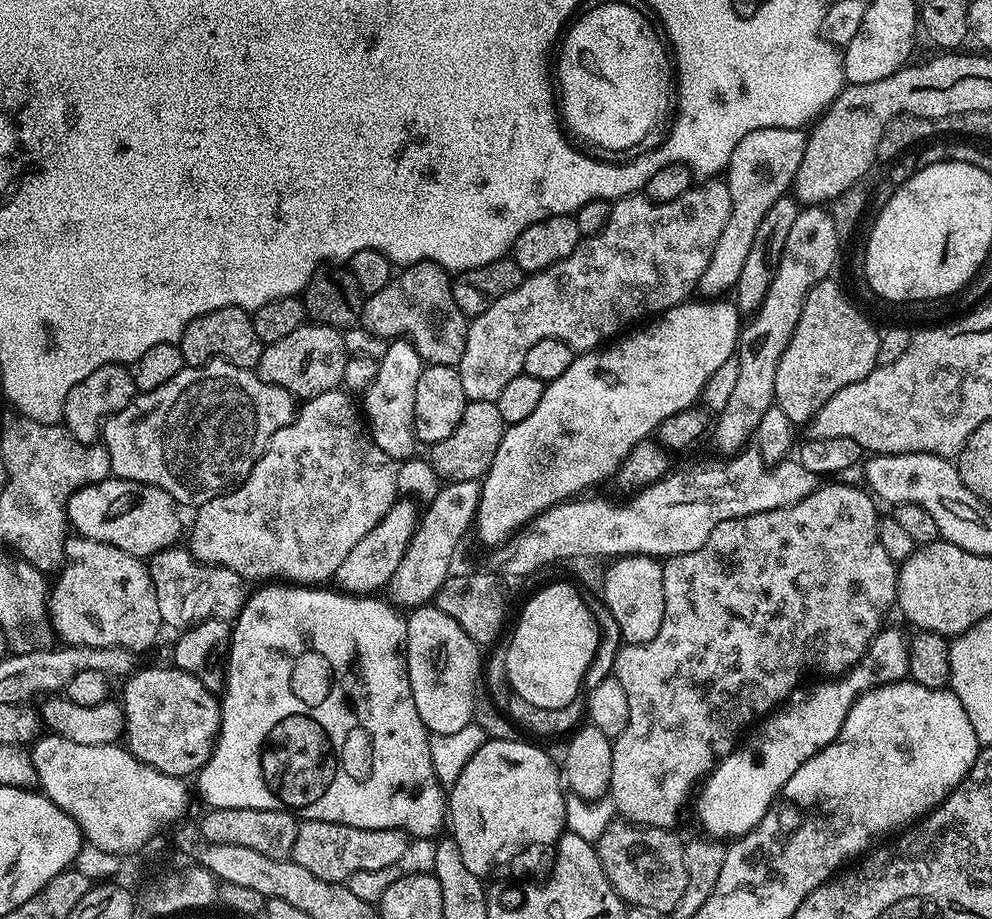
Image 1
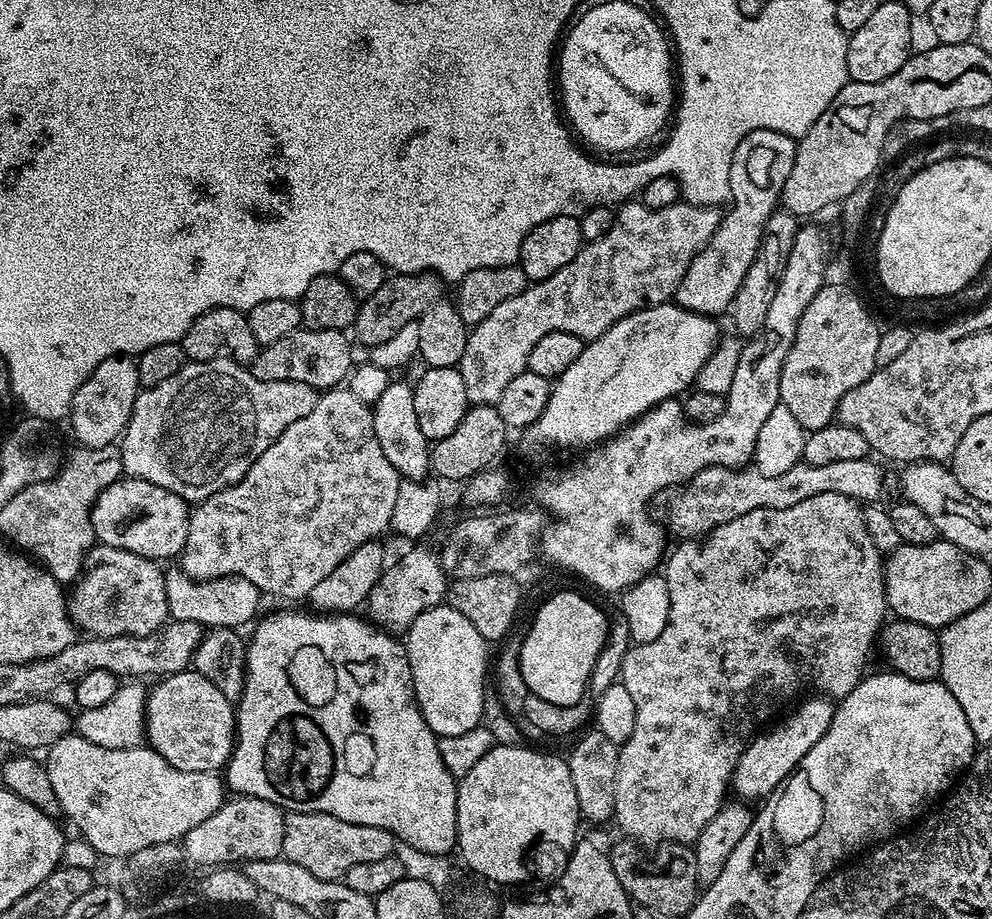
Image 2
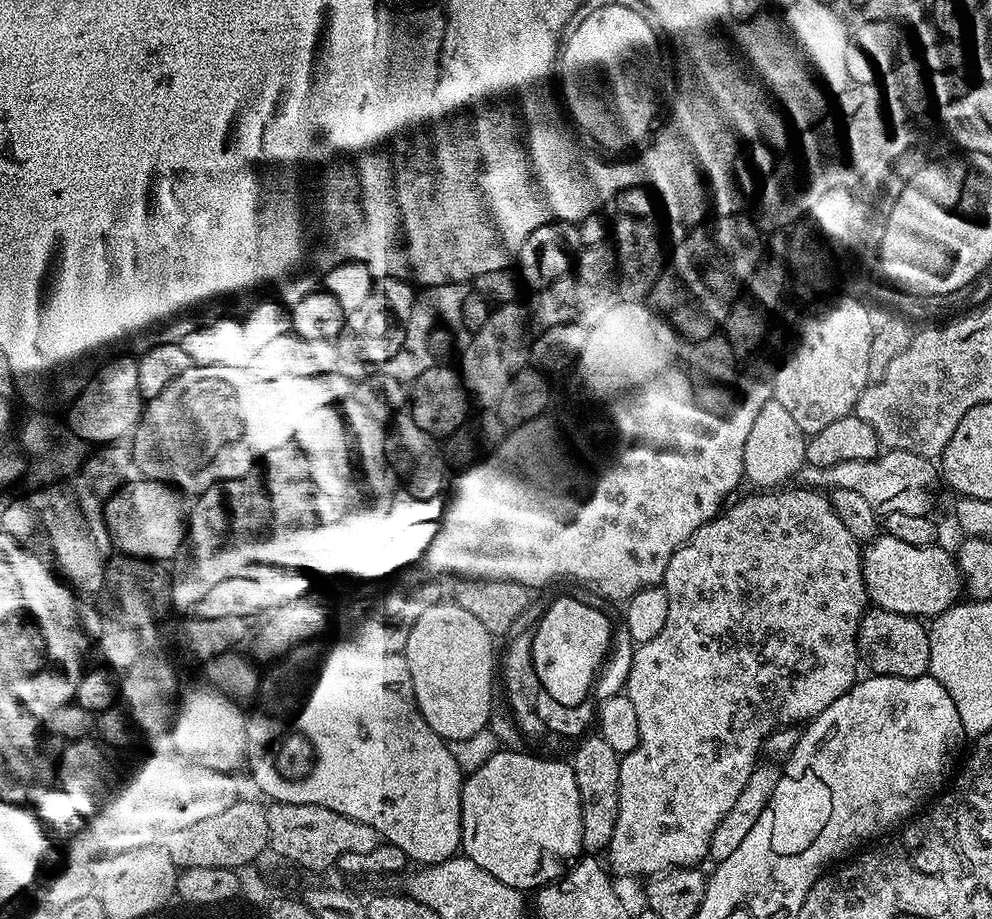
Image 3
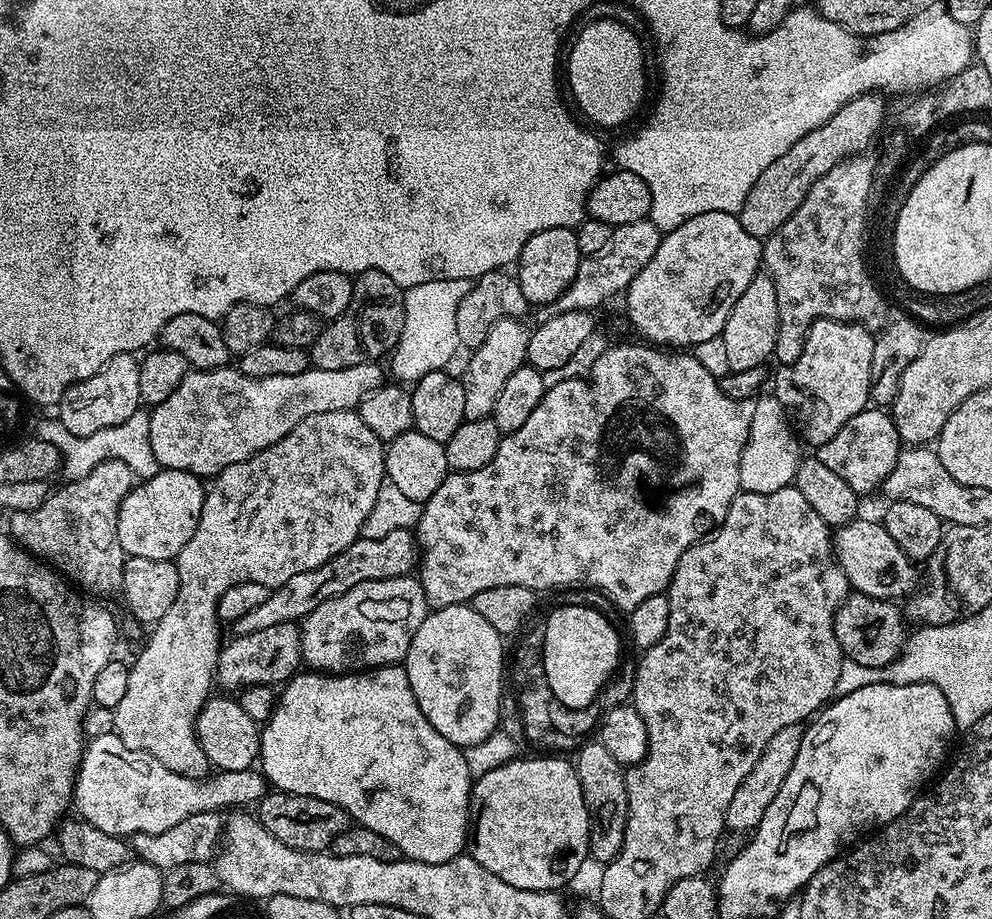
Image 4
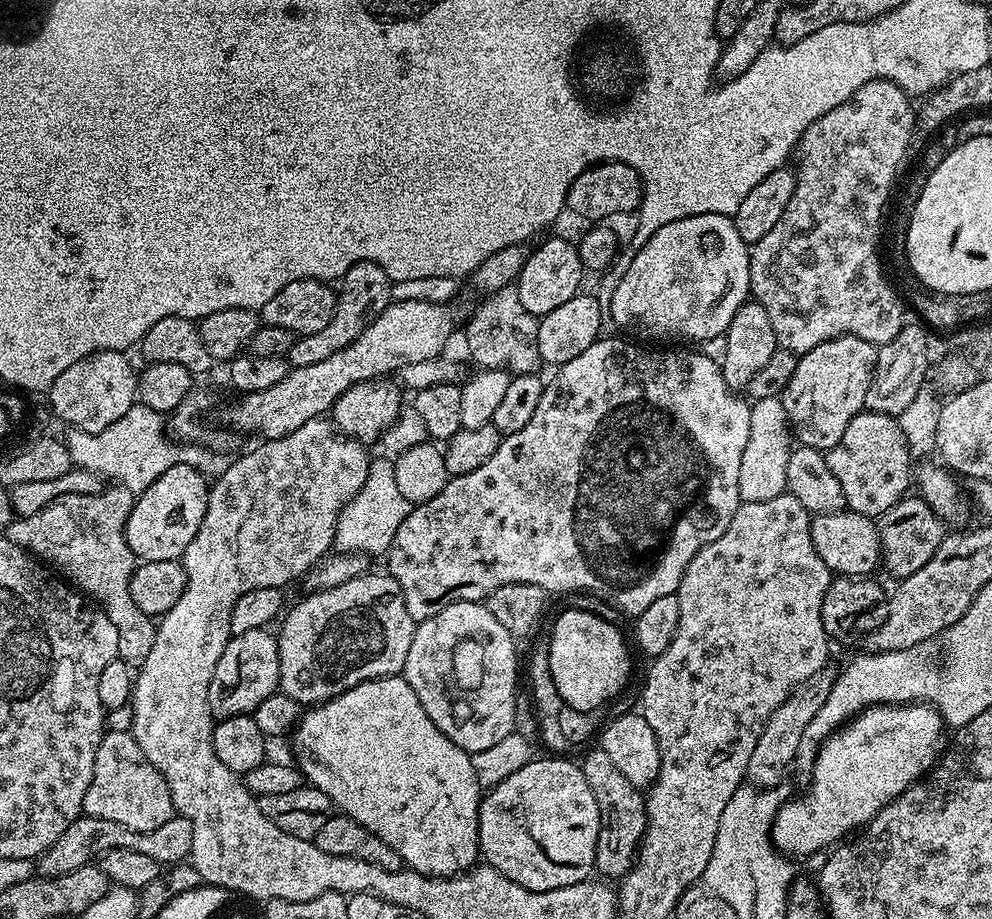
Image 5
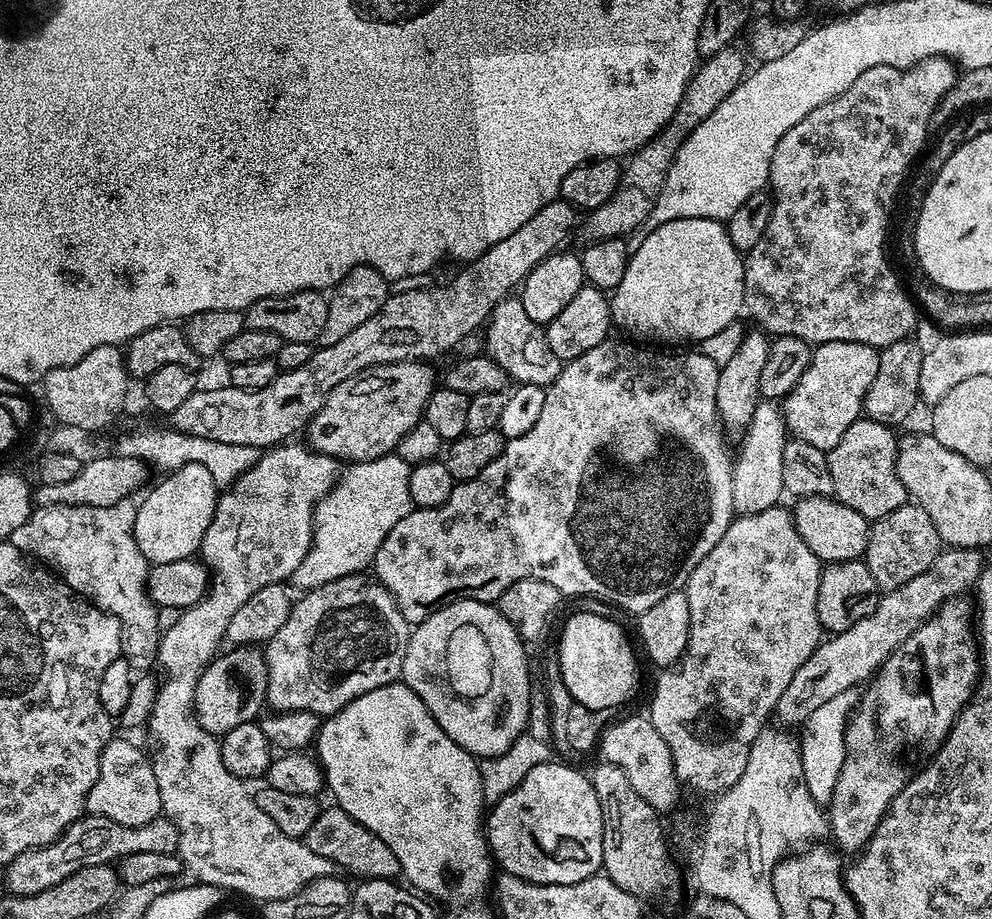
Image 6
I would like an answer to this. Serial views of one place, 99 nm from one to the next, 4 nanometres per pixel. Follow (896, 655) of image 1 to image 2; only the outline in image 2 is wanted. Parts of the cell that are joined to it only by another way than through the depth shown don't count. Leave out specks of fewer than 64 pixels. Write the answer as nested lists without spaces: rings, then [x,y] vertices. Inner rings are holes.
[[[808,698],[803,701],[804,705],[785,722],[781,728],[773,730],[769,736],[753,739],[736,764],[736,771],[732,777],[731,787],[745,801],[767,798],[792,775],[799,765],[801,758],[826,734],[826,730],[832,721],[834,704],[828,698]]]

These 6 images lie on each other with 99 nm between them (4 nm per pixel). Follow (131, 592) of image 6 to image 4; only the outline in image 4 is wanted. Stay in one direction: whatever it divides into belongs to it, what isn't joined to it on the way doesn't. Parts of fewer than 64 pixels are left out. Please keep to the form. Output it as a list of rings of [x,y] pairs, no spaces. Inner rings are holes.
[[[117,460],[96,464],[84,477],[69,479],[60,489],[49,494],[37,509],[29,512],[13,512],[6,520],[7,531],[12,539],[31,555],[47,562],[57,573],[64,573],[69,581],[77,580],[92,592],[119,593],[124,580],[126,553],[115,542],[109,544],[75,544],[72,532],[115,533],[116,514],[122,498],[134,486],[134,475],[130,466]]]

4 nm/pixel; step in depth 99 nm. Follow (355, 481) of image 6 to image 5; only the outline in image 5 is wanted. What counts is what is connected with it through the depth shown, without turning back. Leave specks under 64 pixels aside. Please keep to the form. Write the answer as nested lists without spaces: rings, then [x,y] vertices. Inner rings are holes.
[[[376,458],[368,465],[365,482],[354,494],[354,498],[340,512],[336,523],[335,547],[341,552],[371,553],[371,548],[383,549],[390,544],[396,527],[404,521],[410,505],[398,491],[398,481],[394,478],[395,463],[391,460]],[[376,520],[380,524],[376,524]]]

